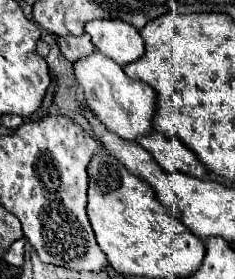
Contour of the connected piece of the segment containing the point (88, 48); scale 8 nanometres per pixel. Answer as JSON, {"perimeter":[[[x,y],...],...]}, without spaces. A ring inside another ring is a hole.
{"perimeter":[[[87,33],[79,37],[55,37],[55,39],[61,47],[61,53],[73,63],[95,53],[95,45],[91,45],[91,39],[87,37]]]}

